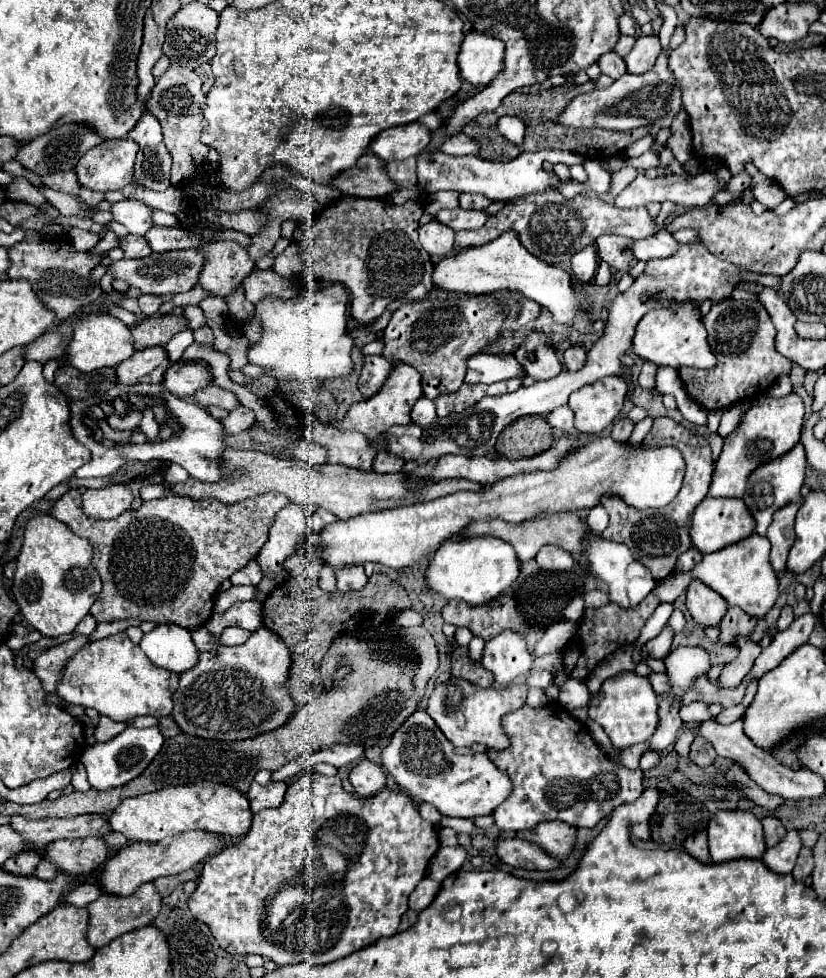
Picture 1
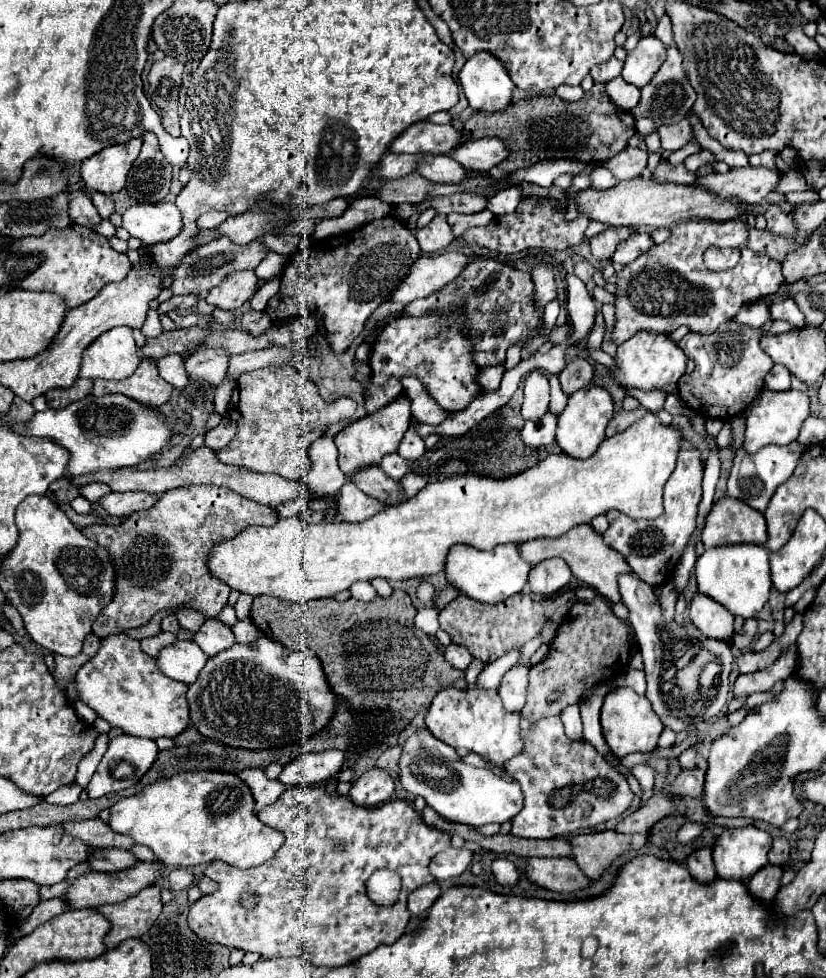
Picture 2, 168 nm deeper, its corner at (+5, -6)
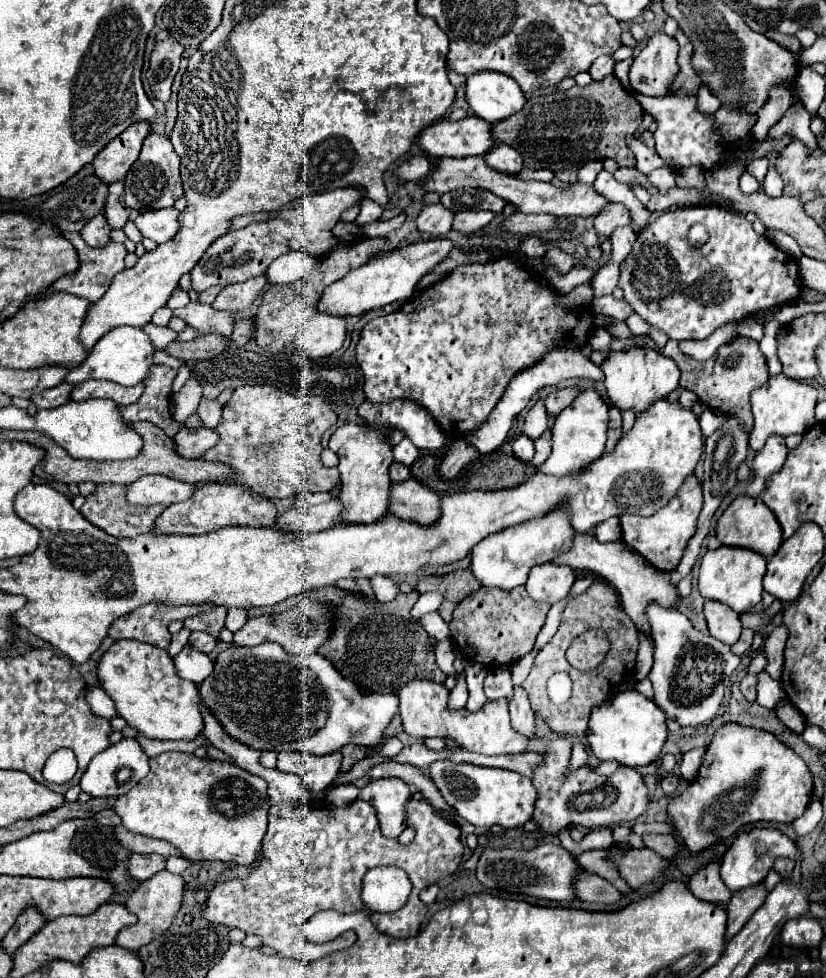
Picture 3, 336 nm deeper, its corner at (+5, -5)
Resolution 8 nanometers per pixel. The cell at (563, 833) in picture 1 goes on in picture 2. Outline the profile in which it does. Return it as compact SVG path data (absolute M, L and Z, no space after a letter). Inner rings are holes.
M615 831L577 835L569 839L573 847L573 859L591 879L599 879L619 855L633 849L634 842L637 850L647 841L648 834L636 833L631 837L631 835L619 835Z

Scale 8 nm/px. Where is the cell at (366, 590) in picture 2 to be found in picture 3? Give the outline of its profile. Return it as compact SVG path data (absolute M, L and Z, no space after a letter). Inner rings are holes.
M377 576L371 580L371 588L375 592L375 598L379 602L387 602L387 600L393 600L397 596L397 584L387 578L387 576Z

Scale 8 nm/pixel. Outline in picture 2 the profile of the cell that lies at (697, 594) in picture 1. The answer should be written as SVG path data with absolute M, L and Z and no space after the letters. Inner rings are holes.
M697 593L689 603L689 615L695 627L709 639L731 639L733 635L733 615L713 601L711 597Z

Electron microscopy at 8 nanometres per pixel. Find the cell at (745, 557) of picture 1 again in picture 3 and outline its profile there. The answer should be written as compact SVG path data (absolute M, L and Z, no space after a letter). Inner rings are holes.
M719 546L717 550L707 550L699 568L699 592L703 598L717 600L727 604L735 612L747 612L761 602L763 594L763 576L767 570L767 558L749 550L749 548L733 548Z

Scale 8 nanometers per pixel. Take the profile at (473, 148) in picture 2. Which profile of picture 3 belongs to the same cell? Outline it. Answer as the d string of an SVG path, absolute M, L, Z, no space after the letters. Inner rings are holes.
M495 144L491 150L483 154L483 160L487 166L491 166L497 172L517 174L523 168L523 160L517 150L513 150L509 144Z

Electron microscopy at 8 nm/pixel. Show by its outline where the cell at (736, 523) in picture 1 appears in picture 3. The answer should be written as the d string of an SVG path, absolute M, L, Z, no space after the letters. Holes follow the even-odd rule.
M737 496L727 510L721 514L721 518L717 520L717 528L715 528L715 536L721 544L729 544L729 546L739 546L739 548L749 548L753 552L759 552L763 556L773 556L777 552L777 548L783 542L781 536L781 526L775 518L775 514L763 504L761 498L749 498L749 496Z

